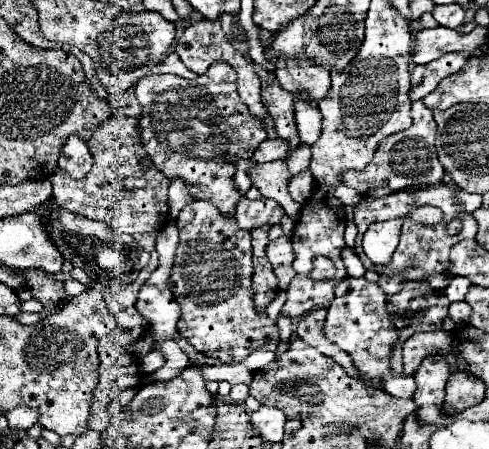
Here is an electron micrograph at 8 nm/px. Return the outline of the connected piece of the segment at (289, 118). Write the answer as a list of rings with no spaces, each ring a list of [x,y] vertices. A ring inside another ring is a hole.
[[[250,62],[258,72],[258,78],[262,78],[262,104],[268,108],[268,114],[274,120],[278,138],[288,142],[286,158],[290,158],[290,154],[298,148],[298,134],[294,126],[294,96],[282,90],[282,86],[278,86],[274,74],[264,70],[258,62]]]

